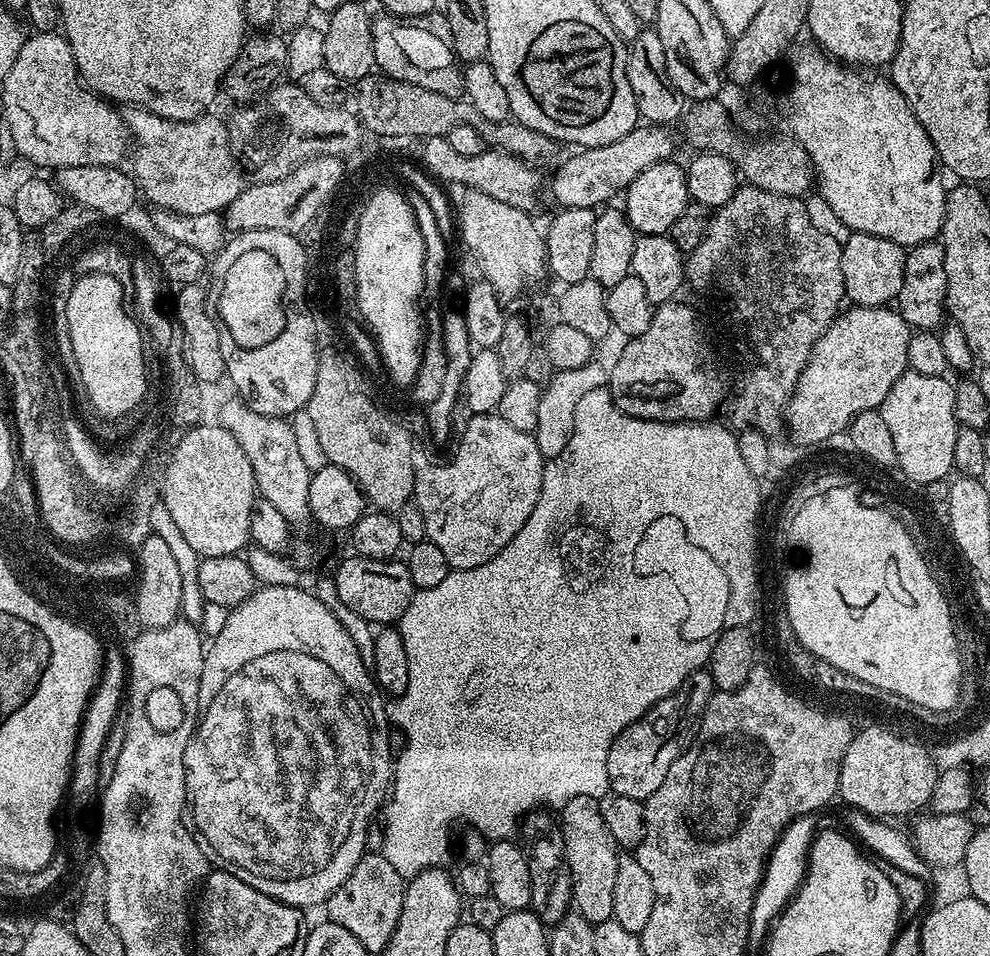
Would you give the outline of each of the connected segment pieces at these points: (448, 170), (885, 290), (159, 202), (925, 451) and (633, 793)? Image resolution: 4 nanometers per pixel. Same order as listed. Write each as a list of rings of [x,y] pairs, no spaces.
[[[429,136],[424,142],[422,161],[425,169],[435,168],[439,173],[438,180],[445,185],[465,184],[465,189],[490,194],[490,198],[498,198],[498,202],[506,202],[515,208],[532,210],[536,204],[536,195],[540,192],[540,176],[536,173],[537,169],[528,161],[511,156],[509,152],[486,150],[470,158],[467,154],[455,152],[447,136]]]
[[[852,232],[842,244],[842,282],[844,294],[860,308],[883,308],[895,301],[904,277],[903,247],[874,234]]]
[[[128,106],[122,119],[134,147],[131,171],[139,191],[157,209],[178,214],[223,213],[238,198],[242,169],[232,155],[228,126],[223,119],[205,114],[195,120],[162,118],[145,108]]]
[[[907,371],[902,374],[900,384],[894,386],[892,397],[886,402],[884,408],[884,422],[892,432],[894,446],[901,454],[900,464],[902,470],[916,476],[916,480],[922,480],[927,486],[933,486],[943,478],[947,472],[953,471],[954,462],[954,438],[956,437],[957,422],[954,414],[954,394],[956,389],[953,381],[944,376],[931,376],[930,374],[918,374]]]
[[[706,670],[690,674],[690,678],[680,681],[678,690],[662,702],[658,702],[642,718],[638,718],[610,746],[610,755],[606,757],[606,774],[608,787],[617,796],[646,801],[658,786],[666,779],[670,766],[694,742],[696,732],[700,729],[700,719],[704,716],[706,706],[714,691],[712,676]]]

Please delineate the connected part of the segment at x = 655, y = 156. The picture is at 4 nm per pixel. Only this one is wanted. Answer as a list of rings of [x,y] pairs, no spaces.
[[[645,123],[630,134],[618,138],[618,142],[610,142],[606,146],[586,148],[577,151],[552,176],[552,200],[560,208],[599,209],[619,197],[646,170],[646,166],[654,166],[658,162],[669,159],[676,148],[676,140],[672,137],[673,129],[659,124]]]

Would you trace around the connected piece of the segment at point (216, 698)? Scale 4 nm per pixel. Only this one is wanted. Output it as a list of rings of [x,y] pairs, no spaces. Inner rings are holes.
[[[304,586],[257,587],[246,602],[231,609],[226,618],[226,627],[207,645],[202,666],[200,683],[200,718],[192,733],[184,755],[187,803],[190,805],[190,828],[206,854],[209,865],[221,872],[242,878],[254,890],[273,896],[284,904],[311,910],[315,904],[323,905],[344,882],[359,860],[366,853],[368,844],[368,823],[372,815],[381,811],[394,775],[394,748],[388,745],[390,721],[386,711],[386,700],[382,695],[369,665],[360,657],[360,648],[344,629],[336,612],[331,612]]]

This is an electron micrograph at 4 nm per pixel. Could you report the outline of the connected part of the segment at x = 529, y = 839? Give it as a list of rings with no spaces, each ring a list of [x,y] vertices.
[[[533,810],[524,817],[518,836],[529,858],[531,911],[545,926],[553,926],[573,907],[572,875],[570,866],[564,860],[564,835],[557,817],[548,810]]]

